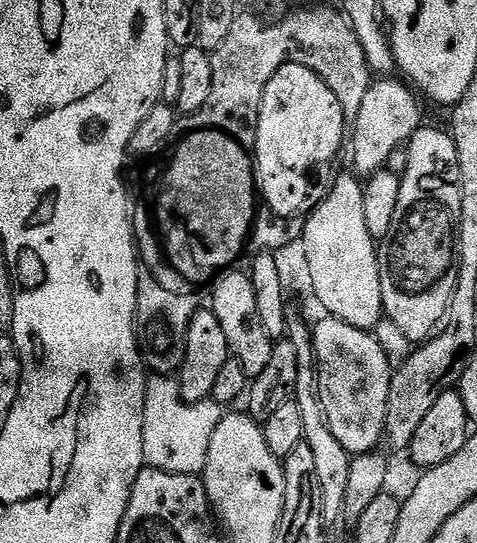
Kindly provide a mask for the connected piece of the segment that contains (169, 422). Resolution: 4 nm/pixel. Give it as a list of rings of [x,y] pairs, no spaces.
[[[153,375],[145,384],[143,405],[143,457],[146,464],[167,473],[201,475],[207,461],[207,449],[211,449],[215,425],[219,425],[226,413],[226,408],[212,397],[198,403],[185,403],[181,384],[176,378]]]

